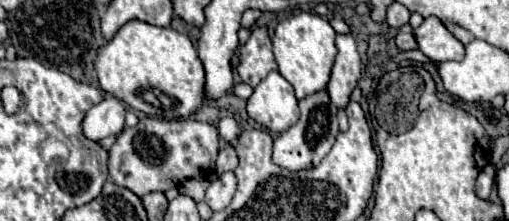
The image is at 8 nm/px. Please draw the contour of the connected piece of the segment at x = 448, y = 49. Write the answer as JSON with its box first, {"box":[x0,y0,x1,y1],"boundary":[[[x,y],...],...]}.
{"box":[413,17,465,63],"boundary":[[[427,17],[413,31],[413,35],[419,43],[419,49],[435,63],[461,61],[465,57],[463,43],[437,17]]]}

